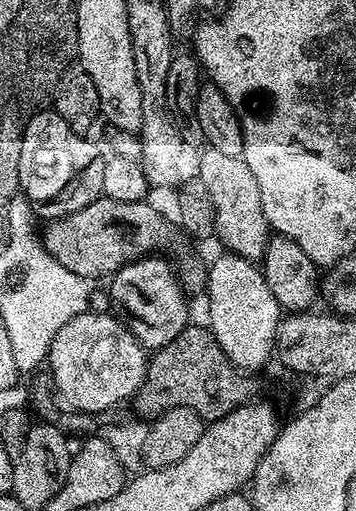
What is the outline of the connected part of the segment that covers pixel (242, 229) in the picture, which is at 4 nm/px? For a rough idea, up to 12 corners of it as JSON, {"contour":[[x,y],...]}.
{"contour":[[207,148],[197,177],[222,249],[262,259],[273,231],[249,164]]}

